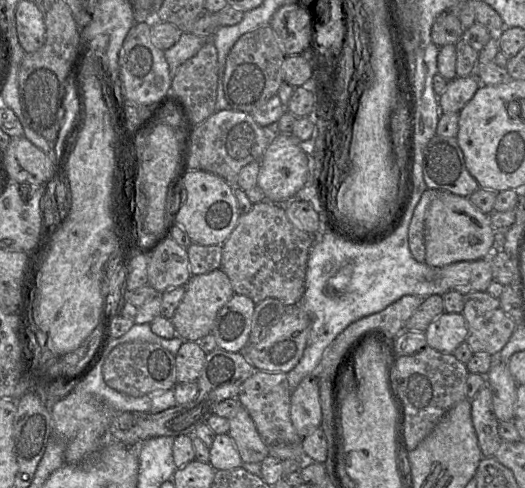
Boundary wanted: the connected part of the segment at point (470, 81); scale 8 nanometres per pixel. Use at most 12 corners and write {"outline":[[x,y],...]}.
{"outline":[[475,74],[448,81],[441,113],[459,113],[481,83]]}

